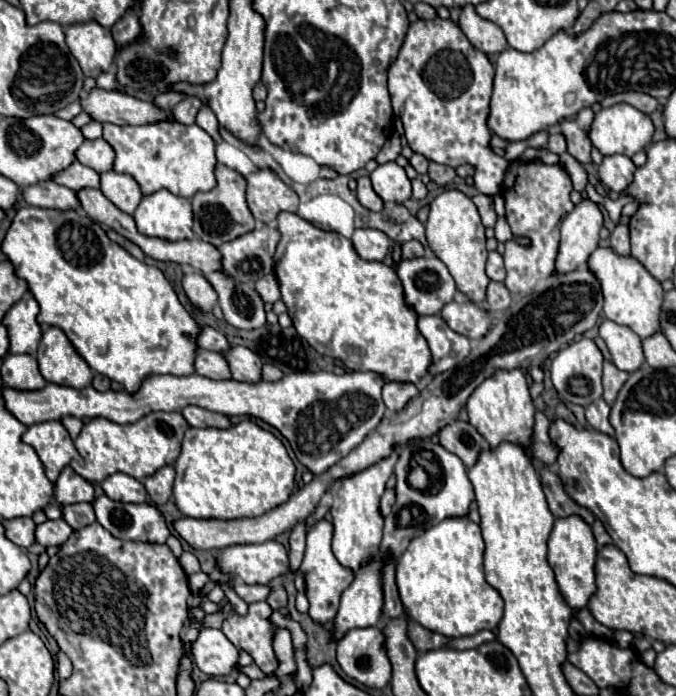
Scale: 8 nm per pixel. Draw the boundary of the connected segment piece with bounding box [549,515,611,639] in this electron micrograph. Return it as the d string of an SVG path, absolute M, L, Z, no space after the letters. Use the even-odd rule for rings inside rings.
M577 515L557 519L555 527L549 535L549 565L555 571L559 589L563 593L565 601L569 603L569 607L577 611L575 617L581 621L585 631L595 637L609 639L611 631L607 627L603 627L601 623L597 623L587 609L587 601L595 593L595 559L597 559L597 543L595 543L591 527L585 521L581 521L581 517L577 517Z

